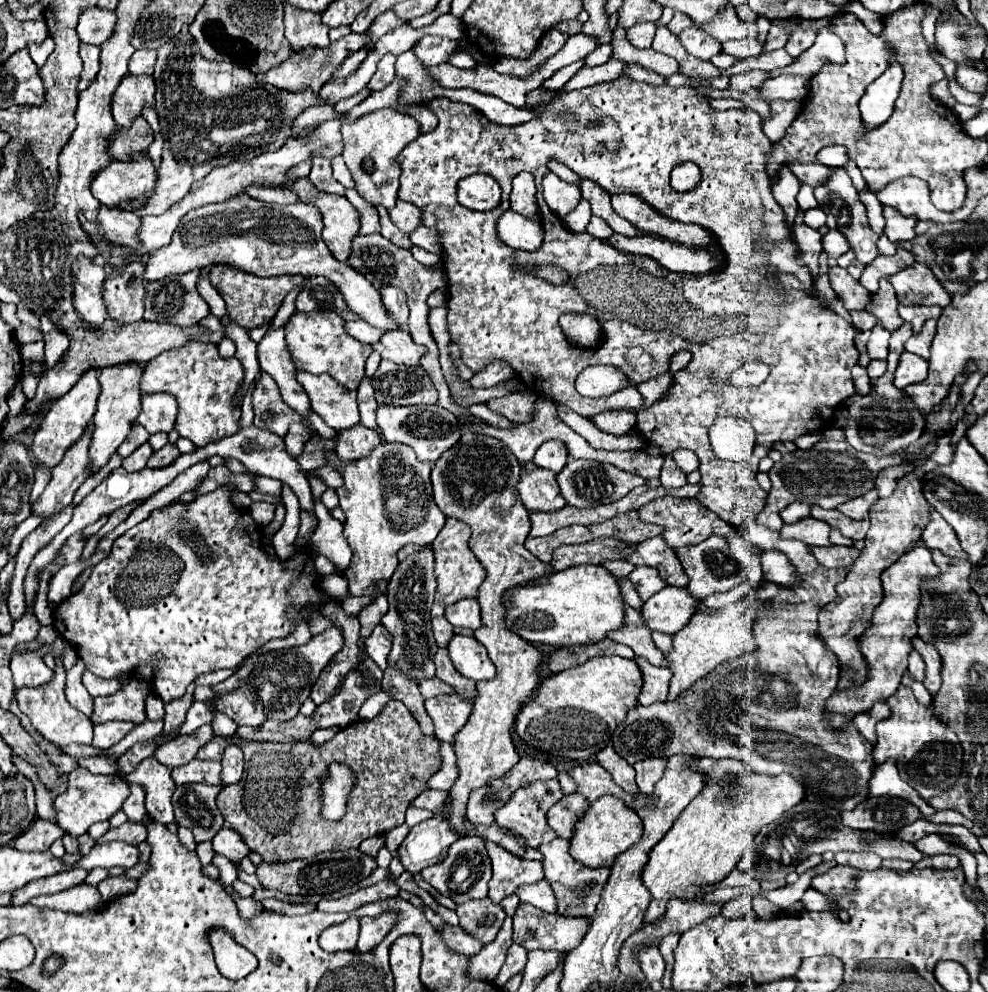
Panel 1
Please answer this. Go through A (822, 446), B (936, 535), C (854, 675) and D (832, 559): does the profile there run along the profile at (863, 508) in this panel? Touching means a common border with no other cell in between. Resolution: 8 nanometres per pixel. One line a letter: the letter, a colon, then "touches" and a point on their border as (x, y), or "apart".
A: touches (855, 497)
B: apart
C: touches (872, 507)
D: apart

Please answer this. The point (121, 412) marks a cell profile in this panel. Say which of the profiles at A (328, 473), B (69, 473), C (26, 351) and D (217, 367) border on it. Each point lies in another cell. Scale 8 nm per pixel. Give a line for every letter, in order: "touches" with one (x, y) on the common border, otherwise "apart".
A: apart
B: touches (89, 448)
C: apart
D: touches (140, 380)

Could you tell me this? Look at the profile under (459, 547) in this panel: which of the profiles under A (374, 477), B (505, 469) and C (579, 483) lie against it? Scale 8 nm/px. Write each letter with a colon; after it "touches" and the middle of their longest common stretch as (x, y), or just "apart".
A: touches (438, 532)
B: touches (471, 551)
C: apart

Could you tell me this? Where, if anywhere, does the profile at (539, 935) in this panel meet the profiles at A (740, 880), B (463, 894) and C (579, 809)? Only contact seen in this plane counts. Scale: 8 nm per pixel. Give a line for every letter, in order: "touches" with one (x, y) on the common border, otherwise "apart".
A: apart
B: apart
C: apart

